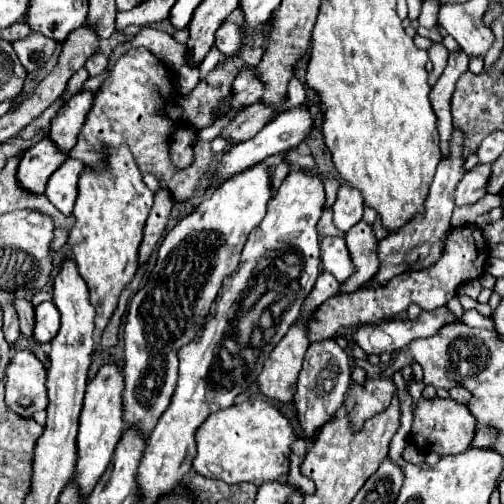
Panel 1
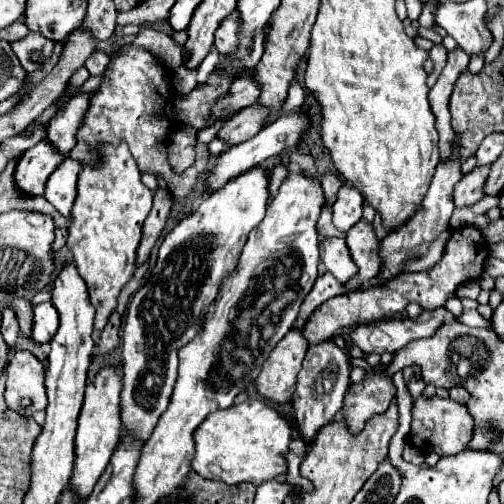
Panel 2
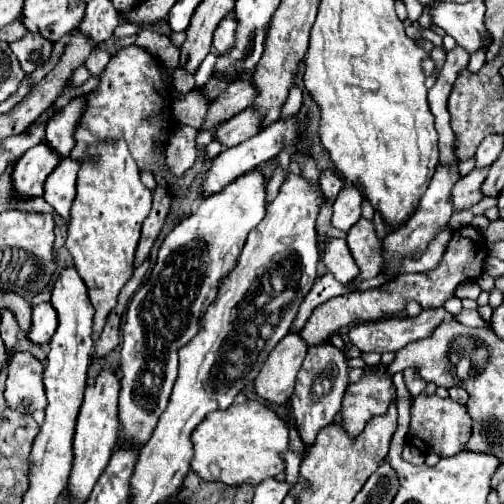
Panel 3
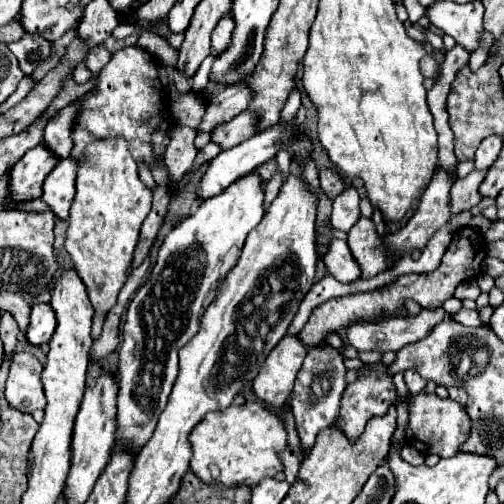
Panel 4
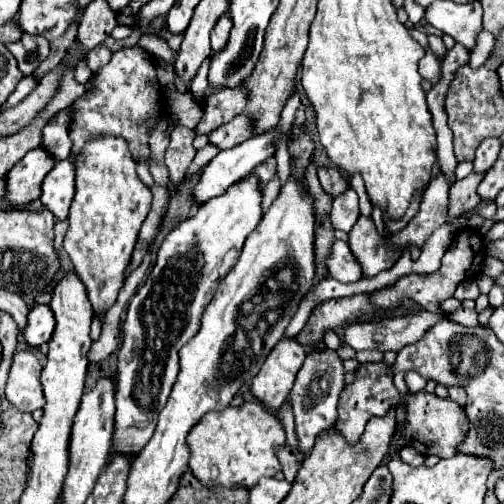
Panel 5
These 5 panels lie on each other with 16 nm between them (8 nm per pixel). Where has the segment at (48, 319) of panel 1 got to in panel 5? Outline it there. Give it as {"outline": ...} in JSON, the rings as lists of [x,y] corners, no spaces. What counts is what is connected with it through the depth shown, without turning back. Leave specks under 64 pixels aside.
{"outline":[[[36,304],[30,314],[28,314],[28,326],[24,330],[24,340],[30,346],[40,346],[46,344],[52,336],[52,308],[48,304]]]}

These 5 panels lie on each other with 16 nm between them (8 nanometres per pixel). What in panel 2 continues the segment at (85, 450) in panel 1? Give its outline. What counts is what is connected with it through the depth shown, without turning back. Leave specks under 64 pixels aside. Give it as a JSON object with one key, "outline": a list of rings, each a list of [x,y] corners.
{"outline":[[[104,366],[94,382],[86,386],[84,404],[80,410],[80,424],[76,432],[76,468],[72,472],[70,484],[74,486],[76,494],[80,498],[86,498],[102,472],[108,466],[108,460],[112,458],[112,452],[116,450],[116,444],[120,442],[120,434],[124,430],[122,424],[122,410],[120,410],[120,394],[122,394],[122,374],[116,366]]]}

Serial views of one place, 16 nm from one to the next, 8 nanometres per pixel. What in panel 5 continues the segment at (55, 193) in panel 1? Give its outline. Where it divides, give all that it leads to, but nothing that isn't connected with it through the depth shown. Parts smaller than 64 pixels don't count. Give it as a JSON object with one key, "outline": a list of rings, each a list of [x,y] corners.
{"outline":[[[72,158],[60,160],[52,168],[52,172],[48,172],[48,176],[44,178],[40,200],[58,220],[68,218],[68,208],[74,196],[74,178],[76,178],[76,166],[72,164]]]}

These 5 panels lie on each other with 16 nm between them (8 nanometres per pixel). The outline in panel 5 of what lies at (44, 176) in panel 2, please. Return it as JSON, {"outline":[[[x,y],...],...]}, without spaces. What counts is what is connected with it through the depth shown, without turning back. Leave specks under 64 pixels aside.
{"outline":[[[40,146],[28,152],[20,164],[16,164],[8,172],[8,194],[4,196],[4,210],[20,208],[20,204],[28,204],[30,200],[36,200],[40,196],[40,188],[44,182],[44,176],[52,170],[56,160],[48,156]]]}

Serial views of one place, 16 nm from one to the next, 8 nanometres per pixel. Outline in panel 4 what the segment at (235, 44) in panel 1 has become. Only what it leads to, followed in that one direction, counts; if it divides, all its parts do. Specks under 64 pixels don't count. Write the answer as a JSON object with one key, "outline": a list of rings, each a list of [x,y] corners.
{"outline":[[[224,16],[224,20],[220,20],[220,24],[216,26],[216,32],[212,32],[212,48],[222,54],[230,48],[232,44],[232,30],[234,30],[234,20],[230,16]]]}

